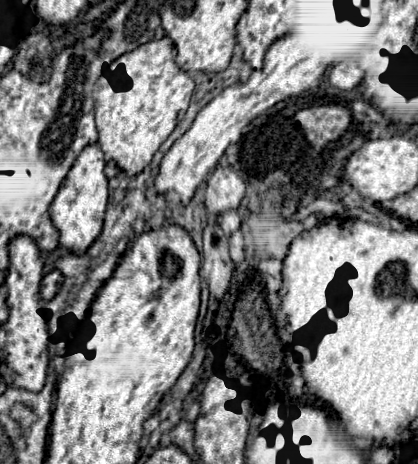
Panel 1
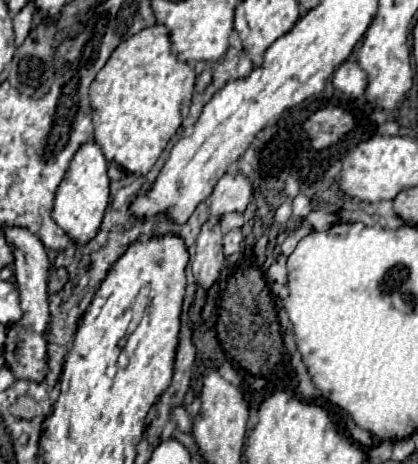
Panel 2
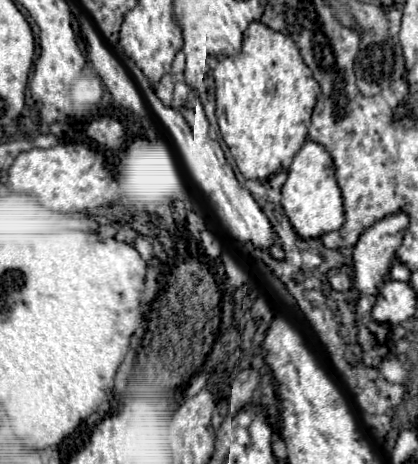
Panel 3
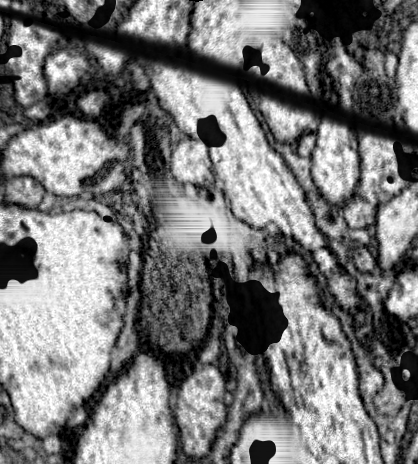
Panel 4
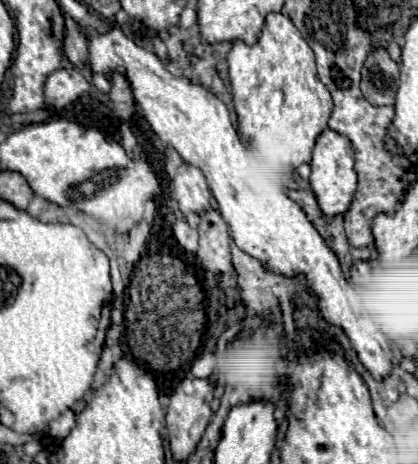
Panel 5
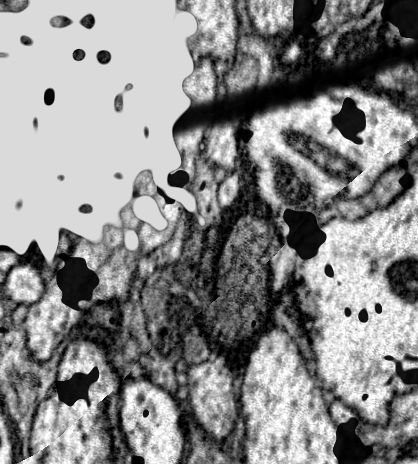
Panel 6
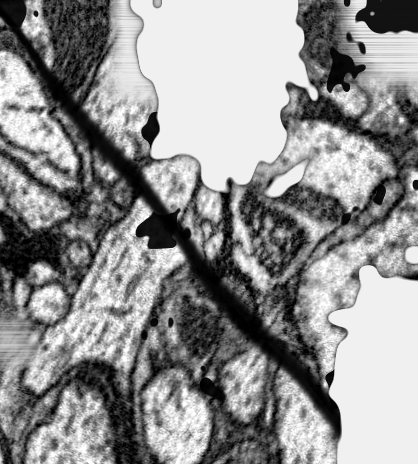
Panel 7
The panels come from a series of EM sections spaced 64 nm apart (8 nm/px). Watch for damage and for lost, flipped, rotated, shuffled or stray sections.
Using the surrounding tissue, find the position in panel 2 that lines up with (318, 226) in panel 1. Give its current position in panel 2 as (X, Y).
(319, 229)

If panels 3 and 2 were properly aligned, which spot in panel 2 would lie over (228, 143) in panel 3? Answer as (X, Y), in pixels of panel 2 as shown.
(169, 137)

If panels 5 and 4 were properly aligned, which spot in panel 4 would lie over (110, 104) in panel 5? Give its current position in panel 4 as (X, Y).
(119, 83)

